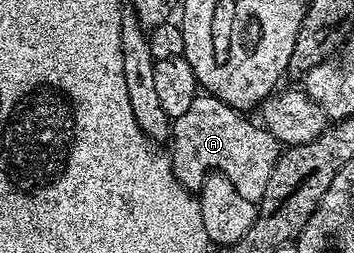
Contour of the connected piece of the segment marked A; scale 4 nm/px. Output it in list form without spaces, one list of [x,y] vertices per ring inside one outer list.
[[[199,95],[192,99],[192,107],[184,115],[173,118],[172,146],[170,160],[174,163],[176,179],[185,189],[201,190],[211,171],[224,174],[244,195],[244,199],[258,203],[268,187],[274,165],[280,156],[280,142],[261,124],[249,121],[249,116],[226,105],[220,99],[209,95]]]

